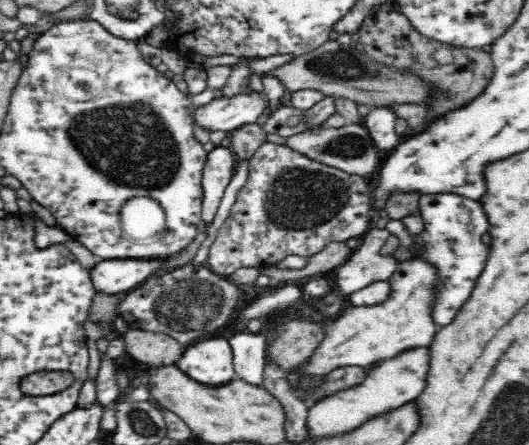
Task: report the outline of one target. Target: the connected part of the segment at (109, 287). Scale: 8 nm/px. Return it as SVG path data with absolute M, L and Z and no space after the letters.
M138 259L99 260L90 270L90 278L96 293L120 295L135 290L144 283L159 266L167 261L139 261Z

